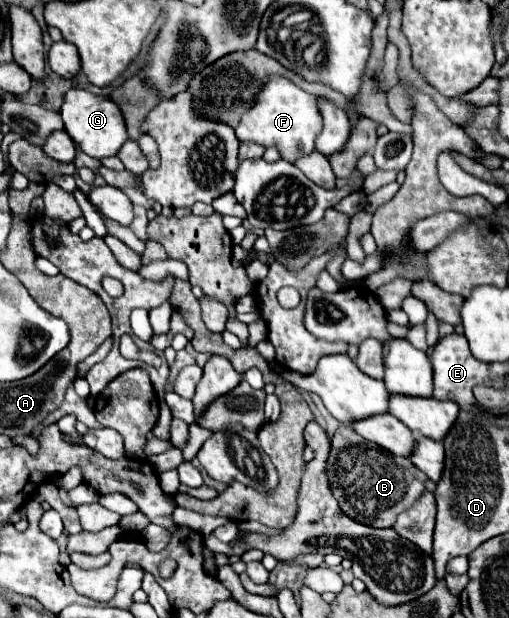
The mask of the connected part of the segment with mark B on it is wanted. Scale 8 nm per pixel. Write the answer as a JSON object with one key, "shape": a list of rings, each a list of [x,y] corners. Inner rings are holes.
{"shape":[[[340,425],[332,439],[328,459],[328,479],[340,509],[358,523],[370,527],[392,527],[396,513],[408,509],[424,491],[426,475],[416,469],[406,457],[392,455],[370,441],[364,441],[350,427]]]}

